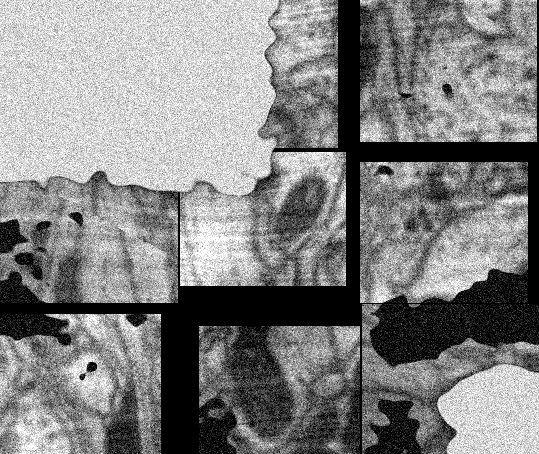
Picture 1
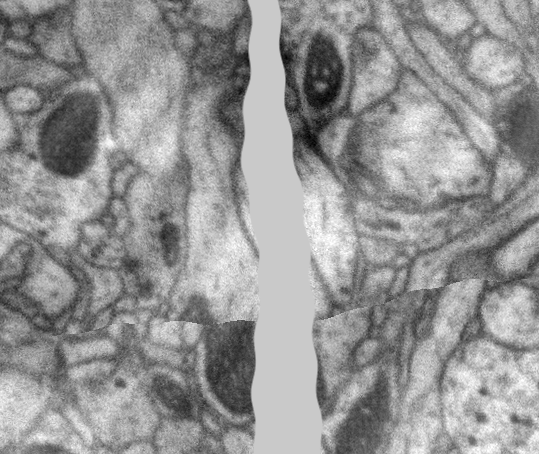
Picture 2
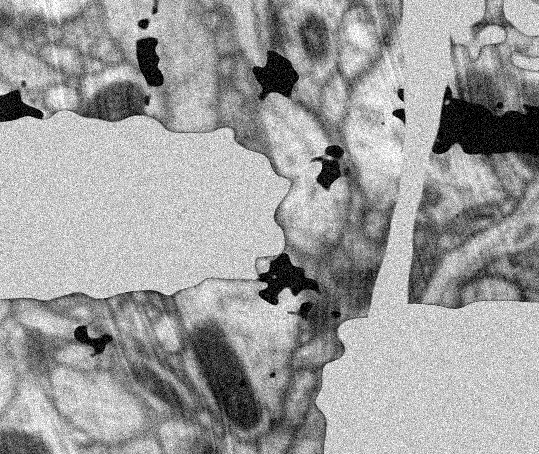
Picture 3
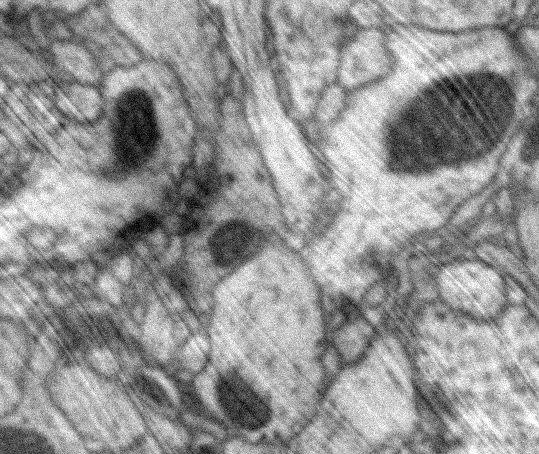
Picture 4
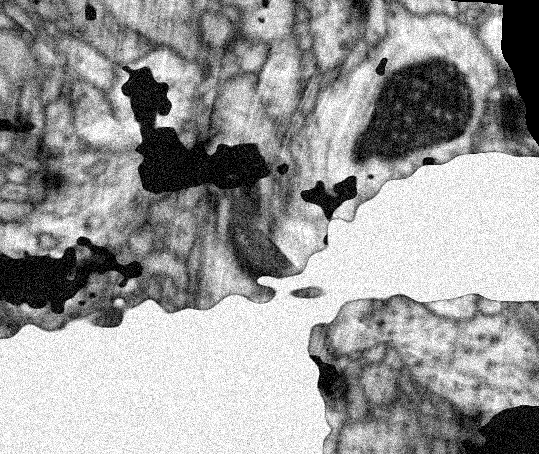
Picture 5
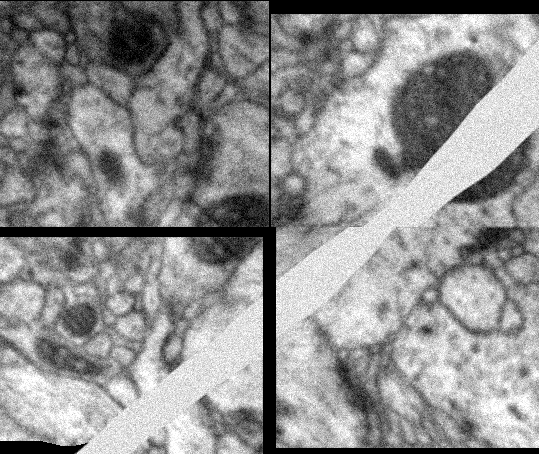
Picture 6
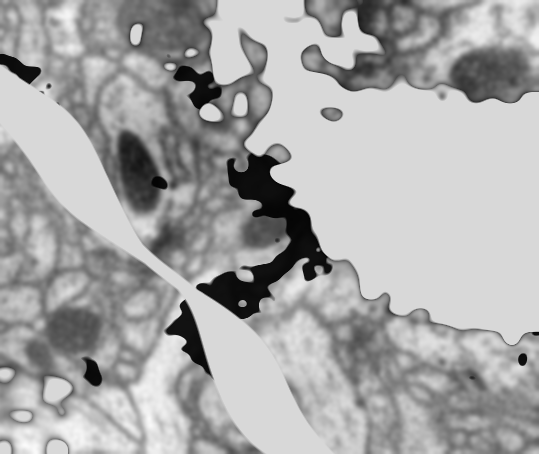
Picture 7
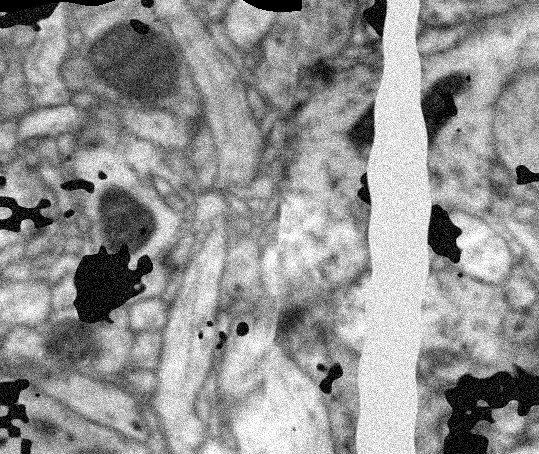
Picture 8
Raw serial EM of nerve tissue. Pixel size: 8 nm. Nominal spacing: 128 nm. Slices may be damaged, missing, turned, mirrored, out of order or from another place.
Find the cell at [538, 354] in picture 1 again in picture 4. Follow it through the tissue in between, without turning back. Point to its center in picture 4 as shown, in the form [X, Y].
[159, 344]

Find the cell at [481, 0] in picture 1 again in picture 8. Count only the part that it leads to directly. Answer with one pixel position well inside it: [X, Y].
[467, 241]

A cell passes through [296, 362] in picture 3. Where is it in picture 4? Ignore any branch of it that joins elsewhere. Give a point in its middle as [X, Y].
[354, 335]

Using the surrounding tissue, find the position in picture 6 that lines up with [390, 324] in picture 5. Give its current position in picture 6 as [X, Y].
[420, 342]

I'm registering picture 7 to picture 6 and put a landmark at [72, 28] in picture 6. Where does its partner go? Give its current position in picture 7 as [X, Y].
[82, 10]

